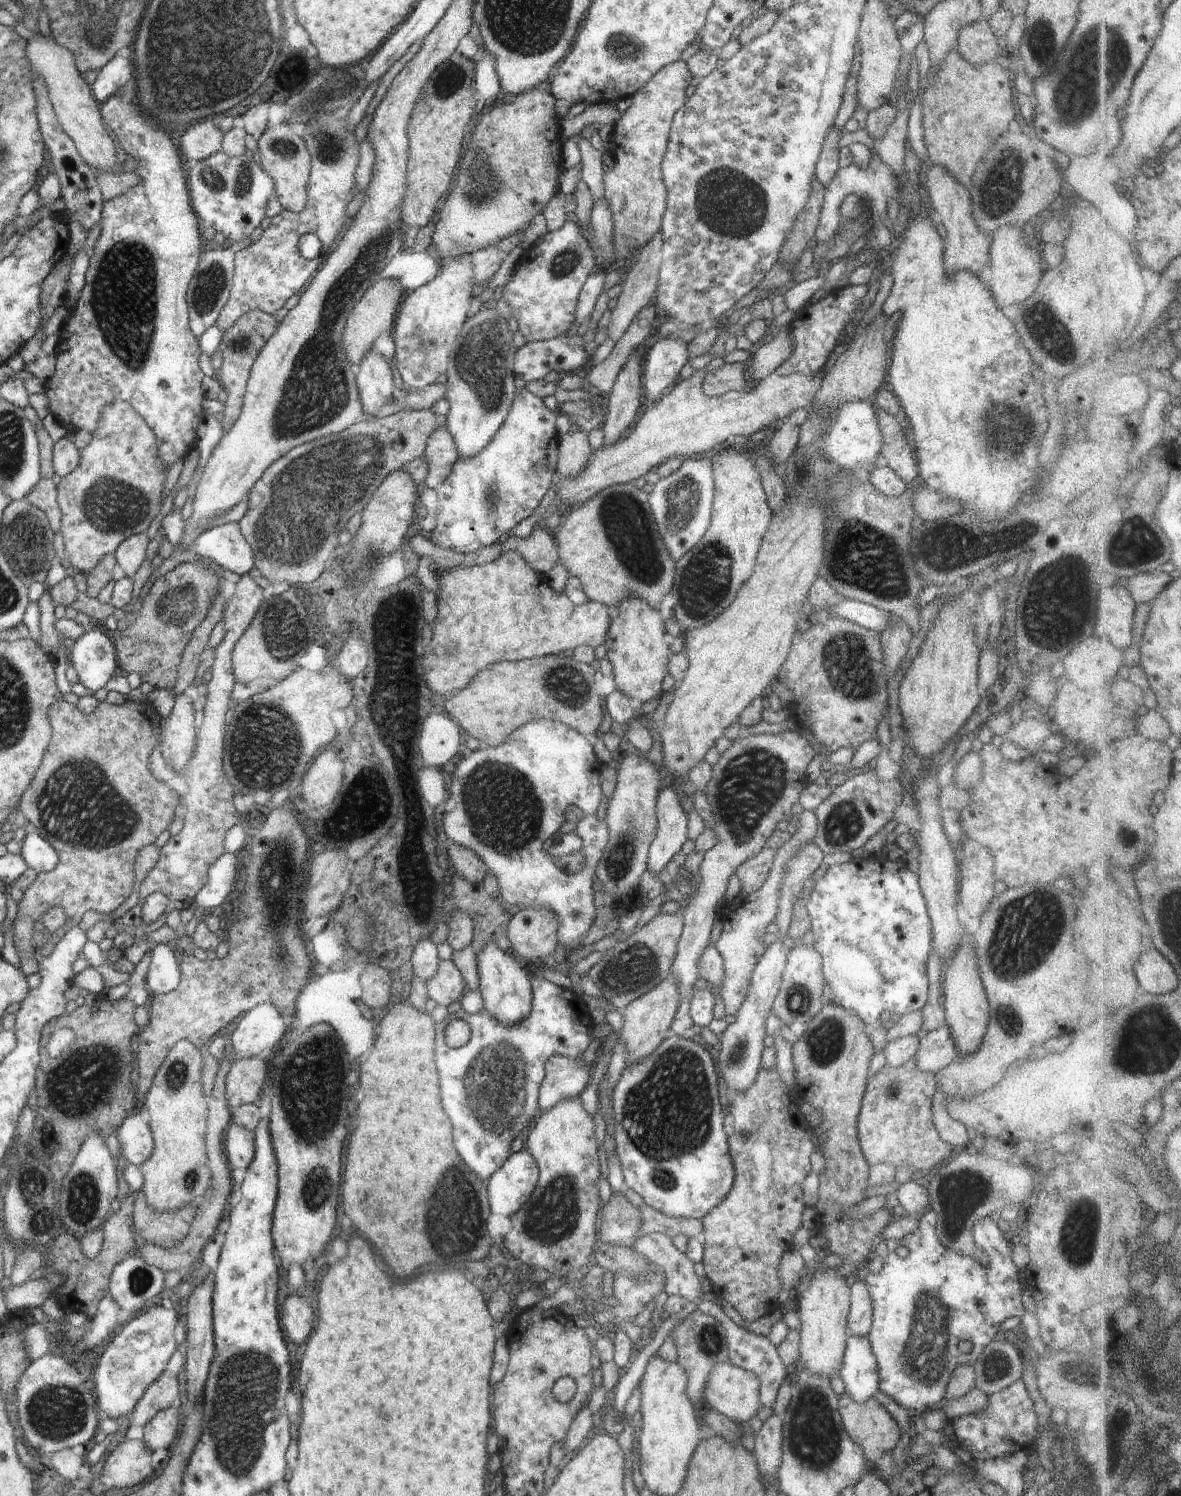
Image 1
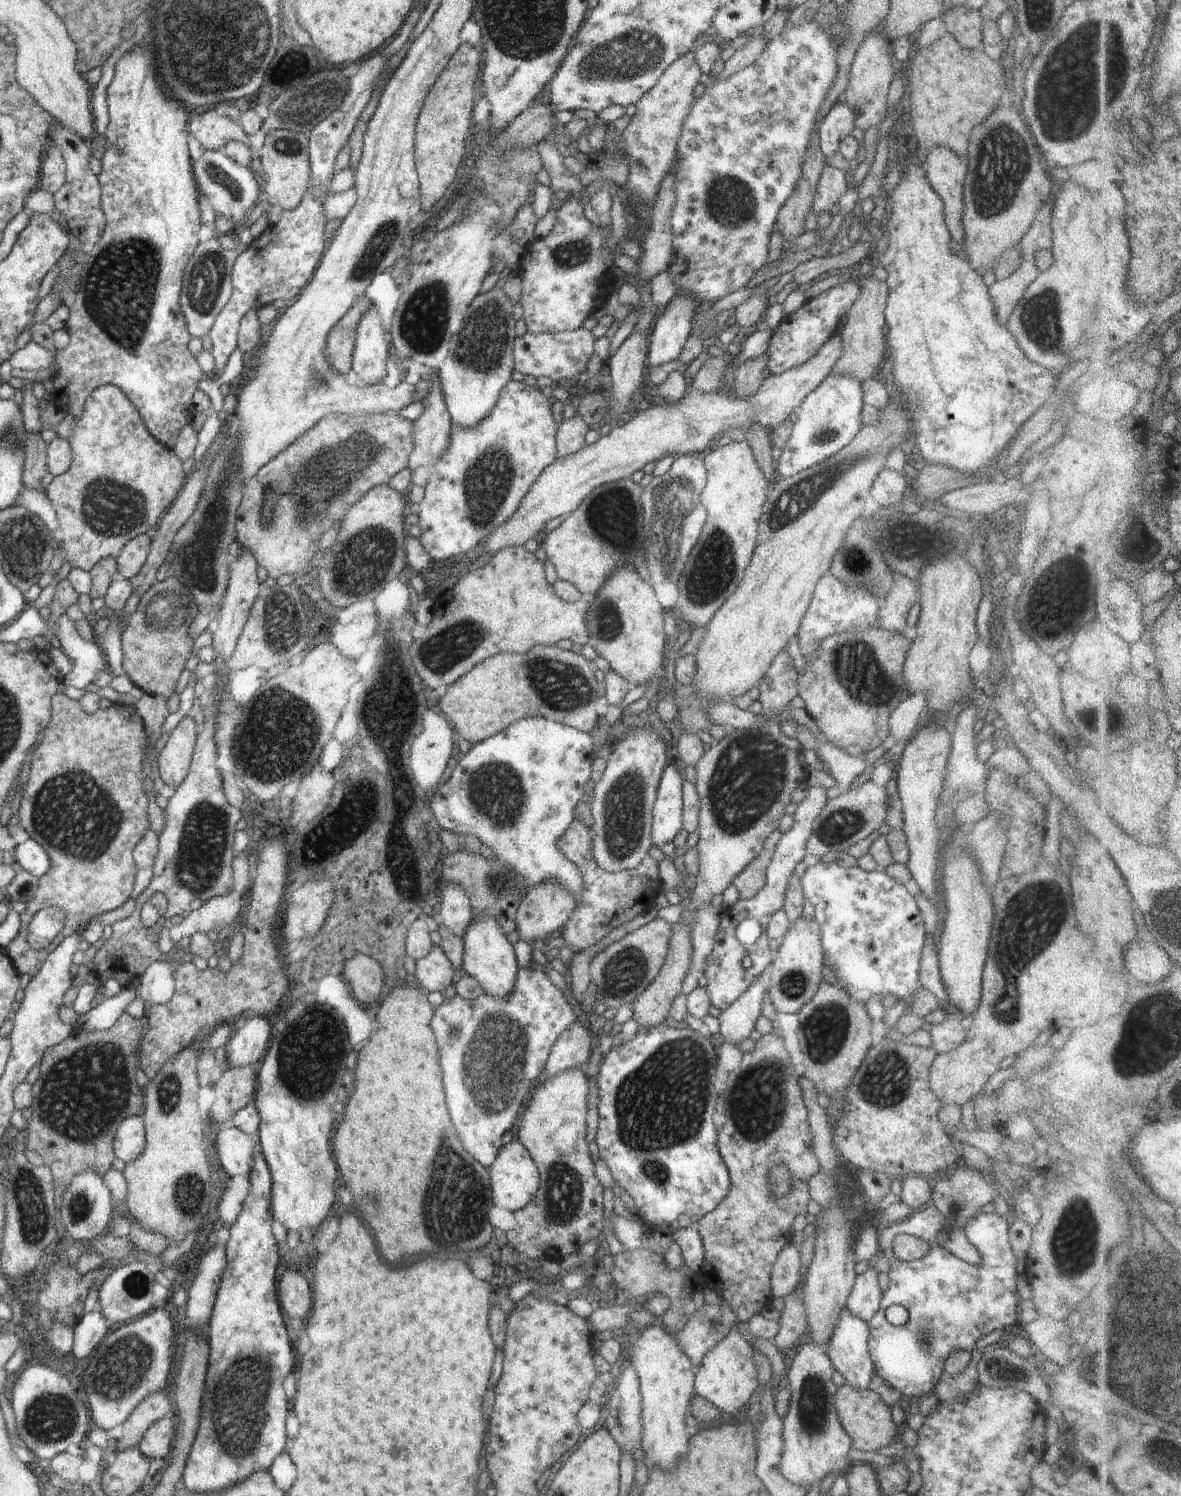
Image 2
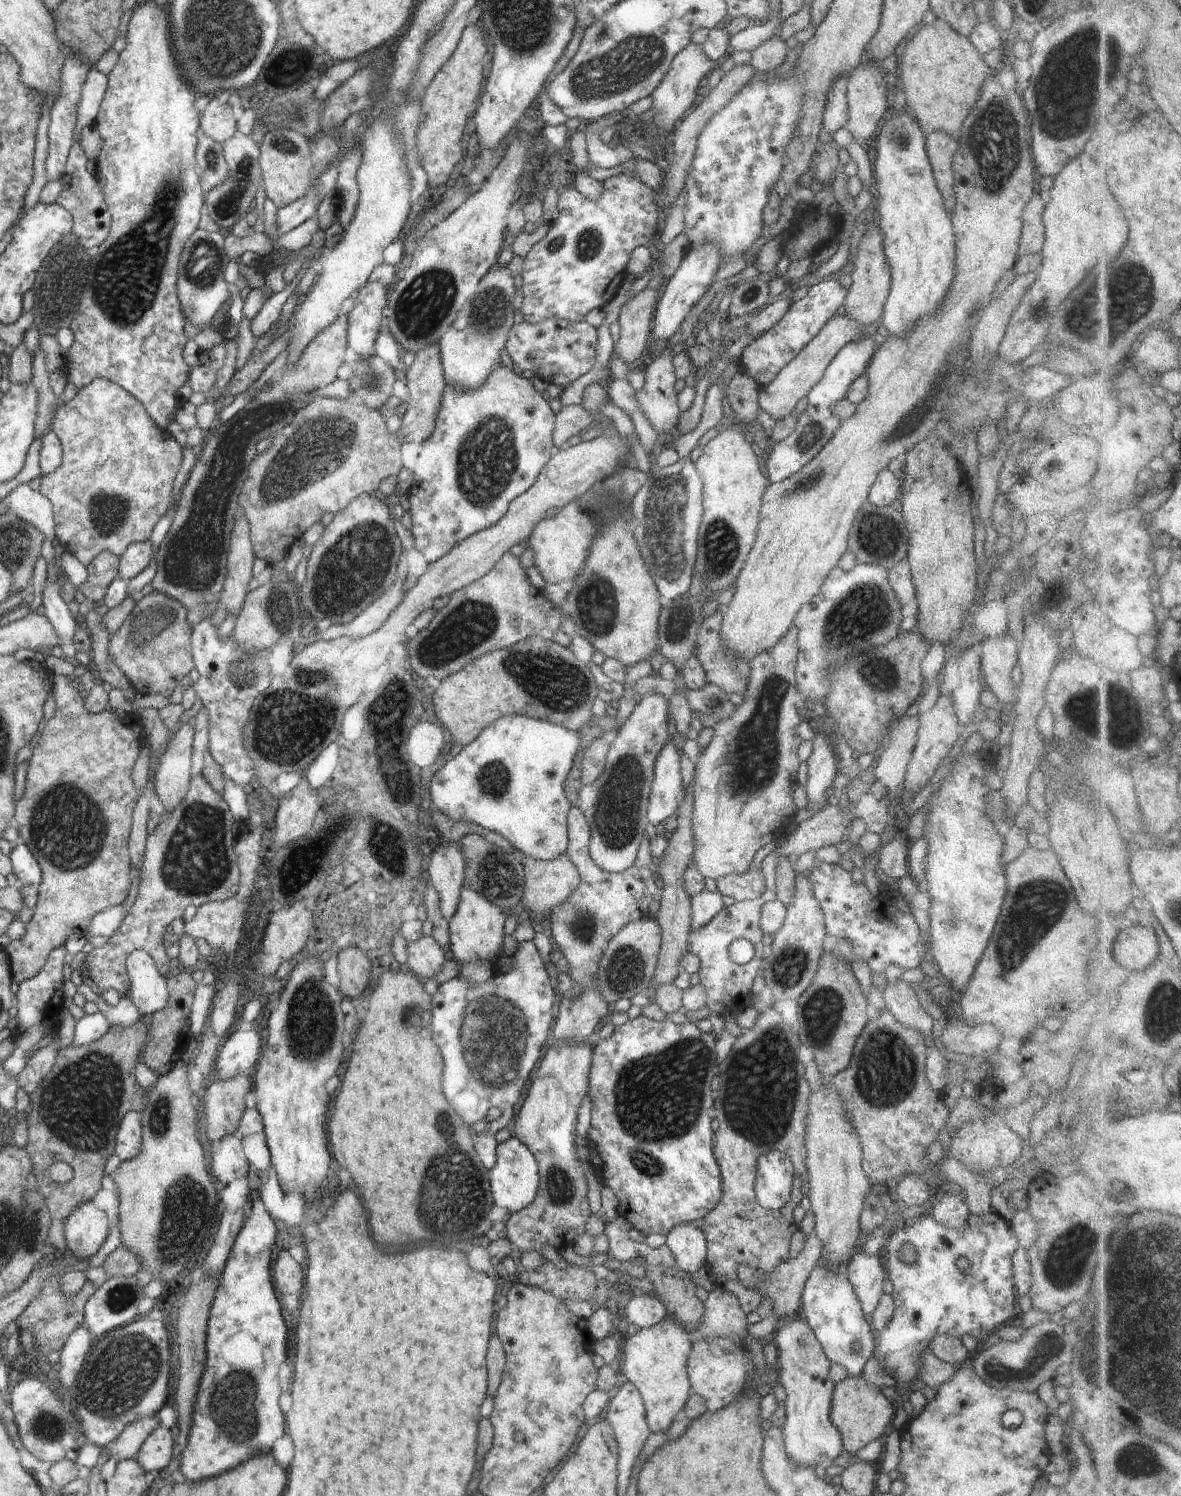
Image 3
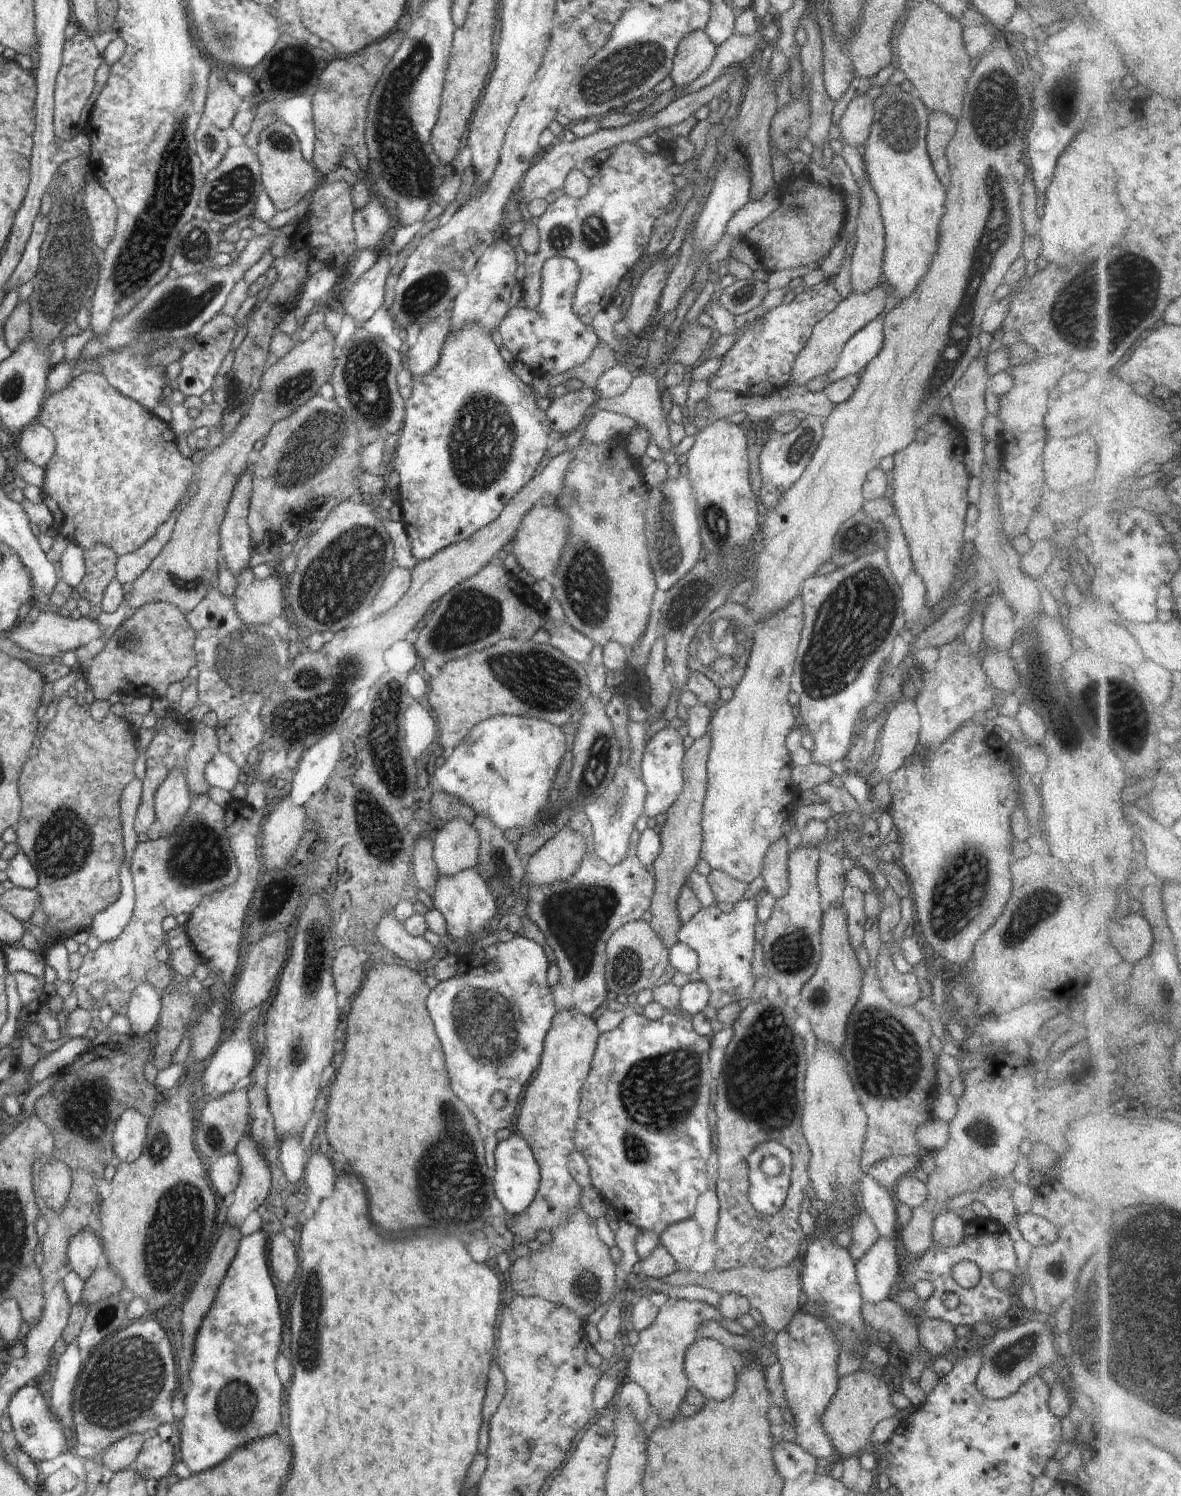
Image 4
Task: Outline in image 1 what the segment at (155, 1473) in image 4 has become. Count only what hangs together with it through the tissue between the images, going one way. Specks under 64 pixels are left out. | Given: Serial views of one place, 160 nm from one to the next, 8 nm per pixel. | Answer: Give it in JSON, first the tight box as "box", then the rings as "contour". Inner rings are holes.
{"box":[143,1407,183,1452],"contour":[[[168,1407],[157,1412],[156,1416],[144,1427],[143,1441],[153,1452],[158,1448],[170,1449],[177,1437],[183,1412],[174,1407]]]}

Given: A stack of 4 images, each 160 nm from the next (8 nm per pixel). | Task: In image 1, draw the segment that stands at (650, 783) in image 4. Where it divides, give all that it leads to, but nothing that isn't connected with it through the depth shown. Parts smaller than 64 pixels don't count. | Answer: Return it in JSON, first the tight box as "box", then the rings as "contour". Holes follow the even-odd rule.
{"box":[648,787,687,878],"contour":[[[664,787],[657,798],[657,831],[649,846],[648,869],[666,878],[665,866],[686,842],[687,813],[671,787]]]}

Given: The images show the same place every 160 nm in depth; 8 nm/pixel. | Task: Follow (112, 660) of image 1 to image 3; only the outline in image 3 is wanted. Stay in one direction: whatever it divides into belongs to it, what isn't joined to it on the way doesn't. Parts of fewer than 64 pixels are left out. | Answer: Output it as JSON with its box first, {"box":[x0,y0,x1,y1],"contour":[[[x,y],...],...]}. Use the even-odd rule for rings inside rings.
{"box":[42,577,79,660],"contour":[[[46,577],[44,588],[42,588],[42,605],[46,619],[56,630],[60,638],[60,648],[68,659],[73,660],[75,656],[74,638],[78,637],[79,627],[76,618],[71,614],[68,606],[60,596],[60,586]]]}

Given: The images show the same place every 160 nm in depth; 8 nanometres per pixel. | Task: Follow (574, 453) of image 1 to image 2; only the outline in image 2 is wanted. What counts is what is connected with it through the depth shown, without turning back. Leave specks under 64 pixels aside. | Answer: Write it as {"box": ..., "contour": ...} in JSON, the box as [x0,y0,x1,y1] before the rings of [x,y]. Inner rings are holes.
{"box":[556,412,589,456],"contour":[[[577,412],[572,418],[563,419],[557,425],[556,433],[556,446],[559,456],[568,456],[586,445],[584,436],[586,436],[589,428]]]}

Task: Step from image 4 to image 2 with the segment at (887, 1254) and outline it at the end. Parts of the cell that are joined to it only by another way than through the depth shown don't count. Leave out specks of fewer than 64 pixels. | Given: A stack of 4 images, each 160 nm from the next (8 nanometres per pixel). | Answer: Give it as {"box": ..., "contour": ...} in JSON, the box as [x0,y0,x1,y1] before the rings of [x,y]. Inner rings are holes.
{"box":[846,1268,882,1322],"contour":[[[869,1268],[864,1274],[855,1276],[846,1306],[853,1315],[868,1322],[879,1311],[882,1295],[876,1269]]]}

